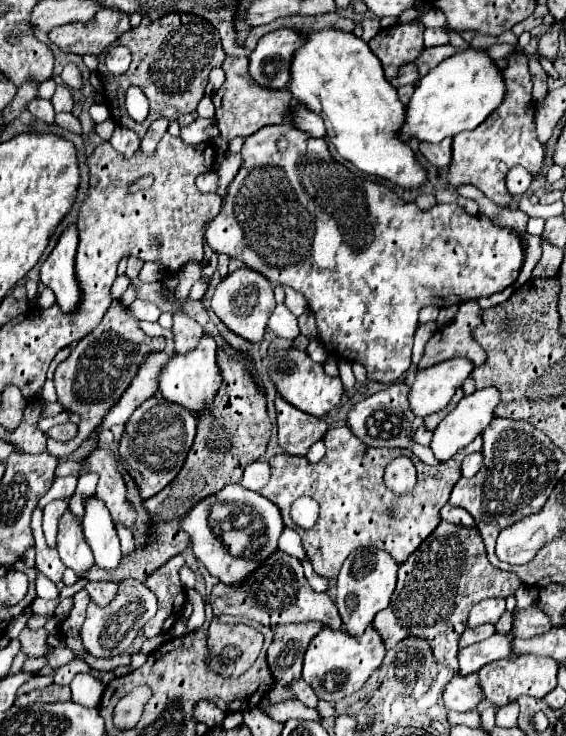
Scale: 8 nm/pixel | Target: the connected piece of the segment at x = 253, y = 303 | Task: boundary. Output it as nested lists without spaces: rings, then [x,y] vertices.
[[[243,267],[243,269],[235,269],[233,273],[229,273],[227,277],[223,277],[217,287],[215,293],[211,297],[211,309],[217,313],[217,317],[237,335],[245,337],[247,341],[261,341],[263,333],[265,333],[265,325],[269,315],[275,309],[275,297],[273,297],[273,285],[271,281],[267,281],[261,273]]]

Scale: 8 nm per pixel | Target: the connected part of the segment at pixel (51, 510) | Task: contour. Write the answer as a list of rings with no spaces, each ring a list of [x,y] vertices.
[[[63,499],[51,501],[43,509],[43,531],[45,531],[49,547],[55,547],[55,537],[57,537],[57,527],[55,525],[59,523],[61,513],[65,513],[65,511],[67,511],[67,501],[63,501]]]

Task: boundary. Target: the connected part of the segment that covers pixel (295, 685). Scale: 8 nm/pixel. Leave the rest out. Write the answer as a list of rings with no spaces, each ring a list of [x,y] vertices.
[[[297,679],[297,681],[293,681],[293,683],[289,683],[289,687],[285,687],[285,689],[289,689],[299,701],[303,701],[307,707],[315,707],[317,705],[317,697],[315,697],[315,693],[313,693],[313,689],[303,681],[303,679]]]

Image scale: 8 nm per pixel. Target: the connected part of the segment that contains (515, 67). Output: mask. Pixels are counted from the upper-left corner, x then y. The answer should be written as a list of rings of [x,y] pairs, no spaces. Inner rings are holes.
[[[523,53],[511,55],[507,69],[503,69],[503,79],[507,85],[505,99],[477,131],[463,131],[461,135],[453,137],[453,157],[449,165],[449,183],[451,187],[461,185],[473,185],[483,195],[487,195],[495,205],[509,207],[513,201],[513,195],[507,191],[505,177],[511,167],[523,165],[531,175],[539,173],[545,149],[541,143],[537,143],[537,133],[533,131],[533,99],[531,99],[531,77],[527,69],[527,57]]]

